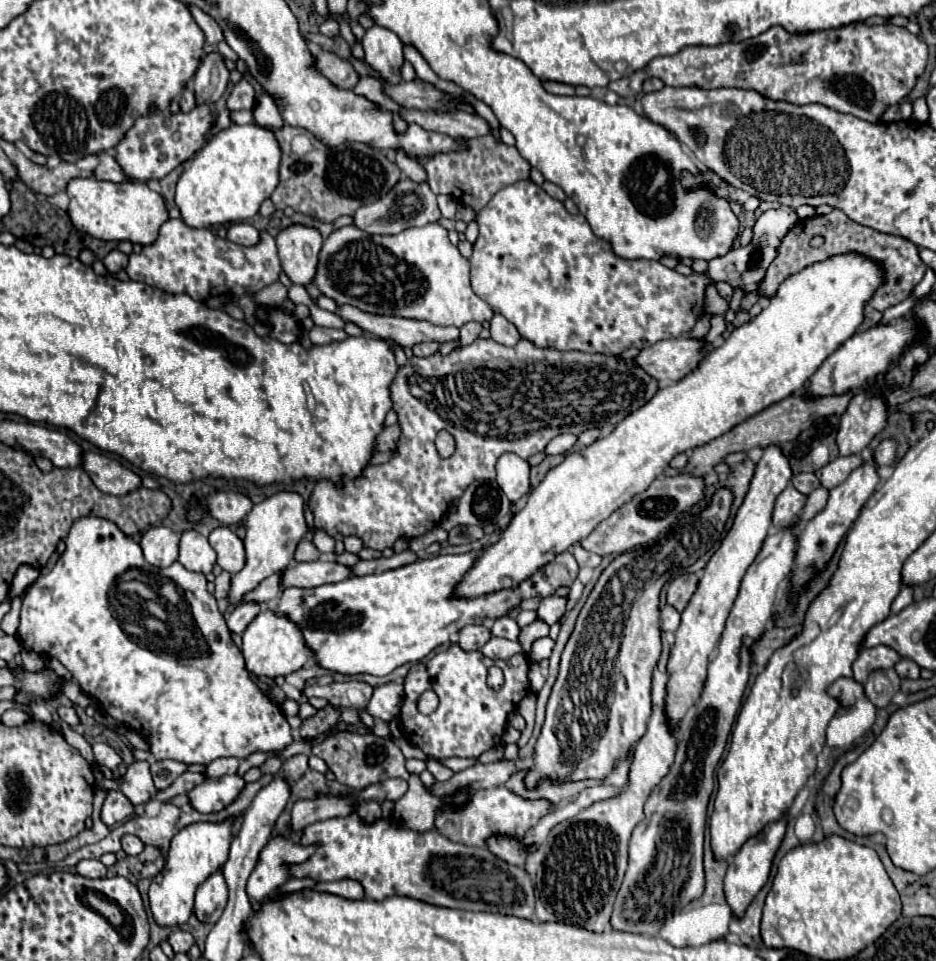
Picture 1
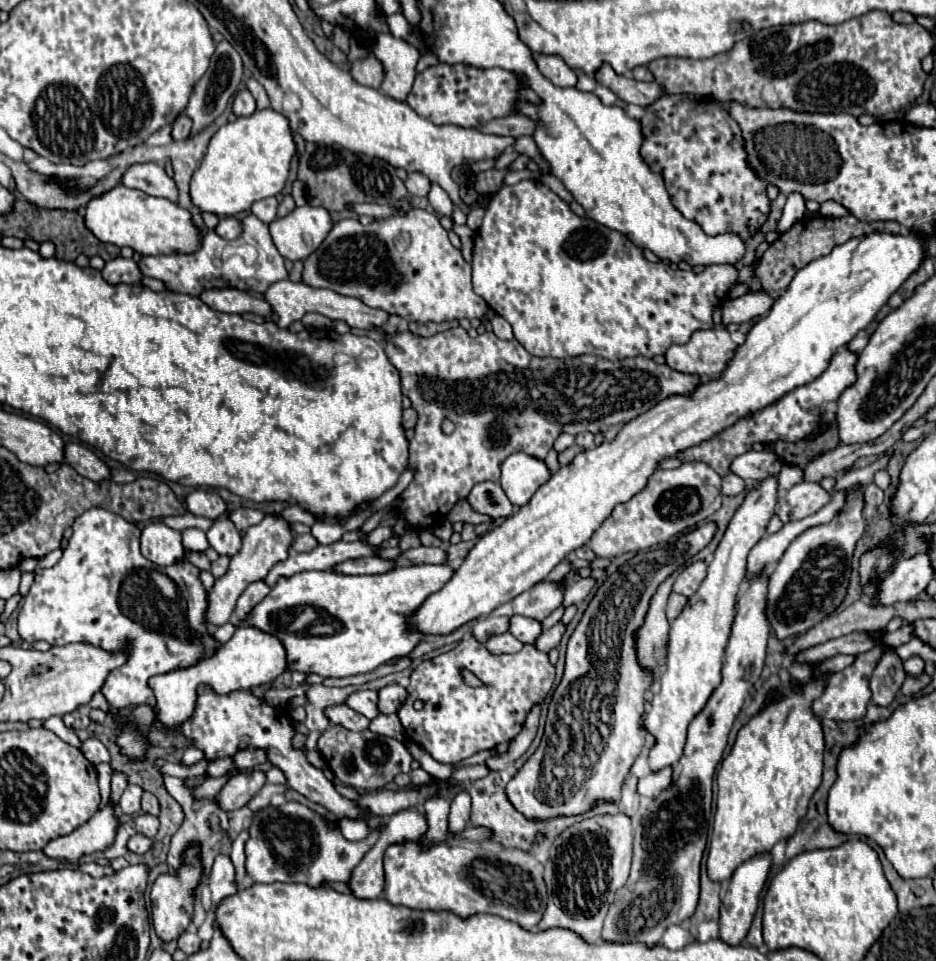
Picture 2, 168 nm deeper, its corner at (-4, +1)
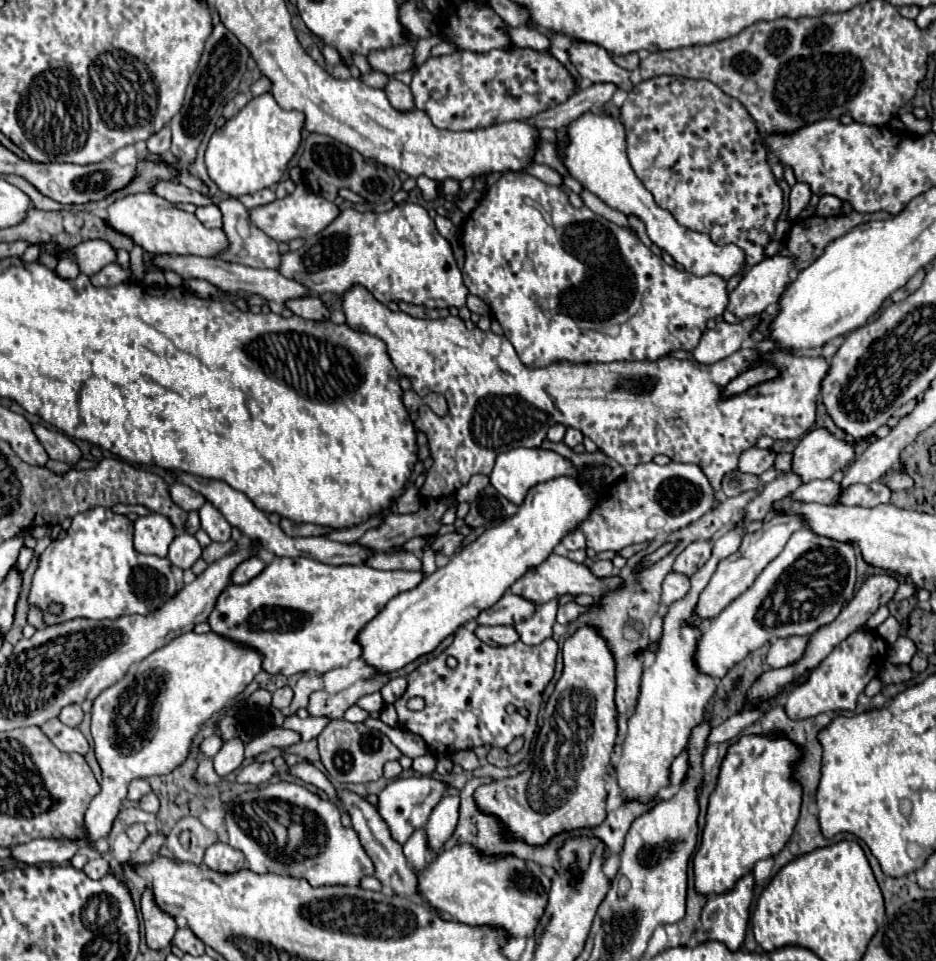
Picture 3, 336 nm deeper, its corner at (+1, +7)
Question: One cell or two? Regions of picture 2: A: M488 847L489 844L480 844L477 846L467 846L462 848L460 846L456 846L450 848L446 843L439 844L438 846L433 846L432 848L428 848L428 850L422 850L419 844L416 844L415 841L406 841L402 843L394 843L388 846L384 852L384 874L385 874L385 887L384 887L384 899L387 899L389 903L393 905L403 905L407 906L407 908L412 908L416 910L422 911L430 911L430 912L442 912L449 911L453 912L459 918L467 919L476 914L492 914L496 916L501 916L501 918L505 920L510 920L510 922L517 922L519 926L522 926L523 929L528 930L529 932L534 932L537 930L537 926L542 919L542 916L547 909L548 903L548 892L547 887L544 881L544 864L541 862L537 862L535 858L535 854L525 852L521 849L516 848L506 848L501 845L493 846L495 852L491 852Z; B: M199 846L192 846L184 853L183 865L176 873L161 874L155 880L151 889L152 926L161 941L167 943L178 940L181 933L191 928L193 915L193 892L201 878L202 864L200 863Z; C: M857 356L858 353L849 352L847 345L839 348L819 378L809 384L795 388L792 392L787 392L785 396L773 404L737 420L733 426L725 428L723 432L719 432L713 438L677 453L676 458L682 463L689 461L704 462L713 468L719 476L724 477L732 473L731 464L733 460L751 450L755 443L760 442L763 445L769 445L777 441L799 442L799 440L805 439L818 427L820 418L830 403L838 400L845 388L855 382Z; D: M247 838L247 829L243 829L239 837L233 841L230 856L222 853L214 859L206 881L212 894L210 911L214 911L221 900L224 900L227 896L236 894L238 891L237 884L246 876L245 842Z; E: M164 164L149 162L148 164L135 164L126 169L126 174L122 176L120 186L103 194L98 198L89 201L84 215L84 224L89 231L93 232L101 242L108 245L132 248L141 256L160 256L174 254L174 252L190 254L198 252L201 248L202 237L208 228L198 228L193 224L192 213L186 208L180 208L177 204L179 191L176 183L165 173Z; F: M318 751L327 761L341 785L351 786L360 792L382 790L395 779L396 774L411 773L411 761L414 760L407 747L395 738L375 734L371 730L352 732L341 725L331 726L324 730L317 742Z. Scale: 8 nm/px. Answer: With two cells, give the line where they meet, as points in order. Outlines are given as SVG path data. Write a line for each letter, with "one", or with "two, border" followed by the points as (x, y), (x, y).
A: one
B: one
C: one
D: two, border (230, 856), (234, 870), (237, 883)
E: two, border (121, 183), (127, 187), (140, 189), (149, 195), (165, 197), (176, 203)
F: one

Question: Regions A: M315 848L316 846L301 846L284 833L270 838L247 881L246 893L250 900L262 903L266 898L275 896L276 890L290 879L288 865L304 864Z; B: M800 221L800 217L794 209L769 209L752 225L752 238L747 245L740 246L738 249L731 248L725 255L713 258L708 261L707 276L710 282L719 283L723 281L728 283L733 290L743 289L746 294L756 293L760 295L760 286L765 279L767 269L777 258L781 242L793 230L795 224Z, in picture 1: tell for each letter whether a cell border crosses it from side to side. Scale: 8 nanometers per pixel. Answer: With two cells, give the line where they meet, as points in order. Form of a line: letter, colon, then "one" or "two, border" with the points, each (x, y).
A: one
B: one

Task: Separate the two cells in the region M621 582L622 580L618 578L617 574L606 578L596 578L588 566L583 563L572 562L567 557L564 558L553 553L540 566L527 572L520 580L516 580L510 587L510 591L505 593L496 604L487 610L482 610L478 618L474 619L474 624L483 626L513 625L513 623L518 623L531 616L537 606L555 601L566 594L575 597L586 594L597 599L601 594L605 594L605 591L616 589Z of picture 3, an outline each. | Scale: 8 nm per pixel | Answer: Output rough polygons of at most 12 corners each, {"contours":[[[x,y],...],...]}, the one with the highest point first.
{"contours":[[[553,553],[510,592],[535,606],[616,589],[617,574],[596,578],[588,566]],[[510,591],[482,610],[474,624],[513,625],[536,611]]]}

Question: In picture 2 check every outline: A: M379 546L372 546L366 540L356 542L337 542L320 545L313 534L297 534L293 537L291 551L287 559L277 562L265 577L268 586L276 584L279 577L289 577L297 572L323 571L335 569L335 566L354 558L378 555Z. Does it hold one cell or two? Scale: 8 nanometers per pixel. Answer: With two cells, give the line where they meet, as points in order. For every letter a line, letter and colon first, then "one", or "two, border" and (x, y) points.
A: two, border (320, 545), (306, 552), (291, 550)

